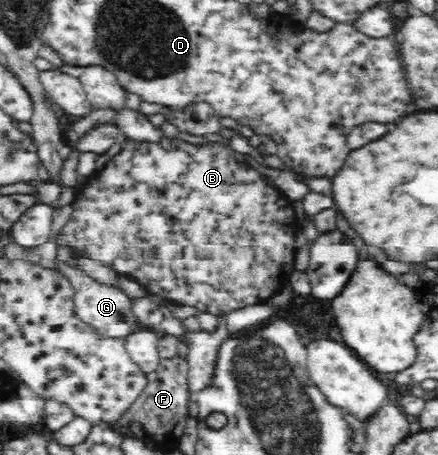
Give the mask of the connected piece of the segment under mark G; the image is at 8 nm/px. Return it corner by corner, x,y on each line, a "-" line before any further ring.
57,259
55,268
66,276
73,286
74,292
74,309
77,317
83,322
91,323
95,329
108,337
126,337
128,334
140,329
140,322
131,311
132,301
129,296
117,286
101,284
88,276
79,266
71,265
69,261

